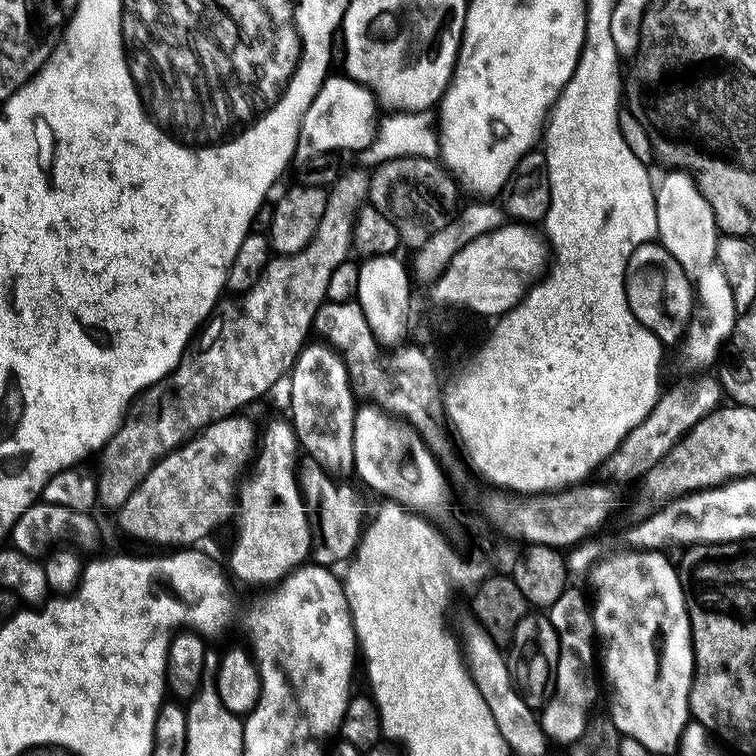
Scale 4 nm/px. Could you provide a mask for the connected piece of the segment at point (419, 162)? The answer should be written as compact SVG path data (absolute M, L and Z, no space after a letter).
M396 157L373 167L370 172L368 200L371 207L382 210L395 222L401 241L412 250L420 248L448 224L457 211L459 196L462 192L456 179L435 159Z

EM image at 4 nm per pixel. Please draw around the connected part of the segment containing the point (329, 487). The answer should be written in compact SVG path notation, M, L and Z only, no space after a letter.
M308 462L308 465L303 468L304 465L298 472L300 491L303 492L304 503L308 505L314 517L314 543L310 553L311 559L325 566L337 566L336 564L340 563L343 565L355 553L362 539L360 519L364 516L364 508L356 501L356 496L350 489L344 488L340 492L339 486L332 481L335 479L319 464Z

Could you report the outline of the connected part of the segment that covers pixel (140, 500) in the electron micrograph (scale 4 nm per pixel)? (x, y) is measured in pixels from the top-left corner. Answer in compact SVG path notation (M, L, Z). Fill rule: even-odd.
M233 414L231 416L223 416L221 420L215 420L210 426L203 428L200 433L193 436L191 440L185 442L181 448L176 448L170 454L166 454L161 458L150 470L150 474L146 474L144 481L138 486L138 490L134 490L134 494L130 494L130 498L118 510L120 516L120 528L122 531L144 540L149 540L152 544L172 544L168 546L196 546L199 540L204 540L219 524L224 524L228 519L233 519L234 513L238 508L238 485L241 483L242 477L249 471L250 465L253 463L254 457L258 451L258 424L251 420L250 417L244 416L248 414Z

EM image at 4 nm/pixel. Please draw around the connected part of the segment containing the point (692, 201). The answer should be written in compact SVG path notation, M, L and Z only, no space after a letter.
M671 169L666 176L659 179L656 188L655 212L658 218L657 237L663 246L680 262L685 275L692 283L695 293L695 306L692 317L688 324L687 333L680 344L682 348L682 362L692 368L704 368L710 365L716 358L719 350L723 349L724 343L731 337L736 325L737 311L734 306L734 294L722 271L721 263L718 262L717 242L720 231L714 212L702 192L698 190L693 178L683 169Z

